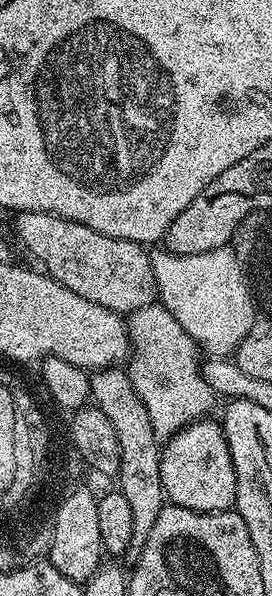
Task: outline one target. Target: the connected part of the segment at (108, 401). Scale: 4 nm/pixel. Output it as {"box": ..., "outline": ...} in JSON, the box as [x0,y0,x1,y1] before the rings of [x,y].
{"box":[90,366,166,549],"outline":[[[115,366],[91,372],[90,389],[92,390],[91,402],[102,413],[106,413],[106,418],[110,421],[110,425],[114,425],[114,433],[118,437],[120,450],[118,490],[124,494],[126,501],[130,504],[130,514],[134,517],[132,547],[138,549],[146,541],[158,513],[166,505],[160,480],[161,448],[151,427],[146,407],[135,392],[127,370]]]}

